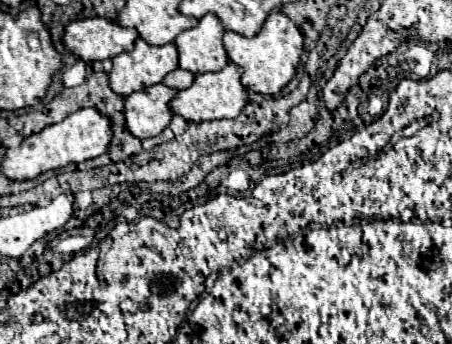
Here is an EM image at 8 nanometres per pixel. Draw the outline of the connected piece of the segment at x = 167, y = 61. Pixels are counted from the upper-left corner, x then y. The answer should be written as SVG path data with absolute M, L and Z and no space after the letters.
M136 39L136 45L132 51L128 53L120 53L112 59L114 67L110 71L110 87L112 91L120 93L122 97L128 97L130 93L134 91L140 91L140 89L146 89L150 85L156 85L160 83L172 69L178 67L178 51L176 51L176 45L174 43L168 43L168 45L150 45L146 43L144 39Z

